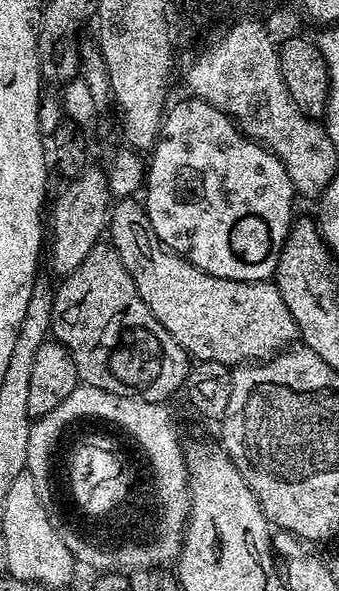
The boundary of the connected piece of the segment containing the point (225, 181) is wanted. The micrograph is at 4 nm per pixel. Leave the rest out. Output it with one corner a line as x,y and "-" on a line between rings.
195,95
189,98
189,101
180,101
176,106
173,104
165,112
160,136
150,151
146,188
142,193
142,204
148,212
150,227
154,227
154,235
162,239
167,249
173,249
194,263
194,267
218,279
272,281
294,220
292,200
297,200
296,188
278,155
251,137
244,136
235,121
218,107
201,101

